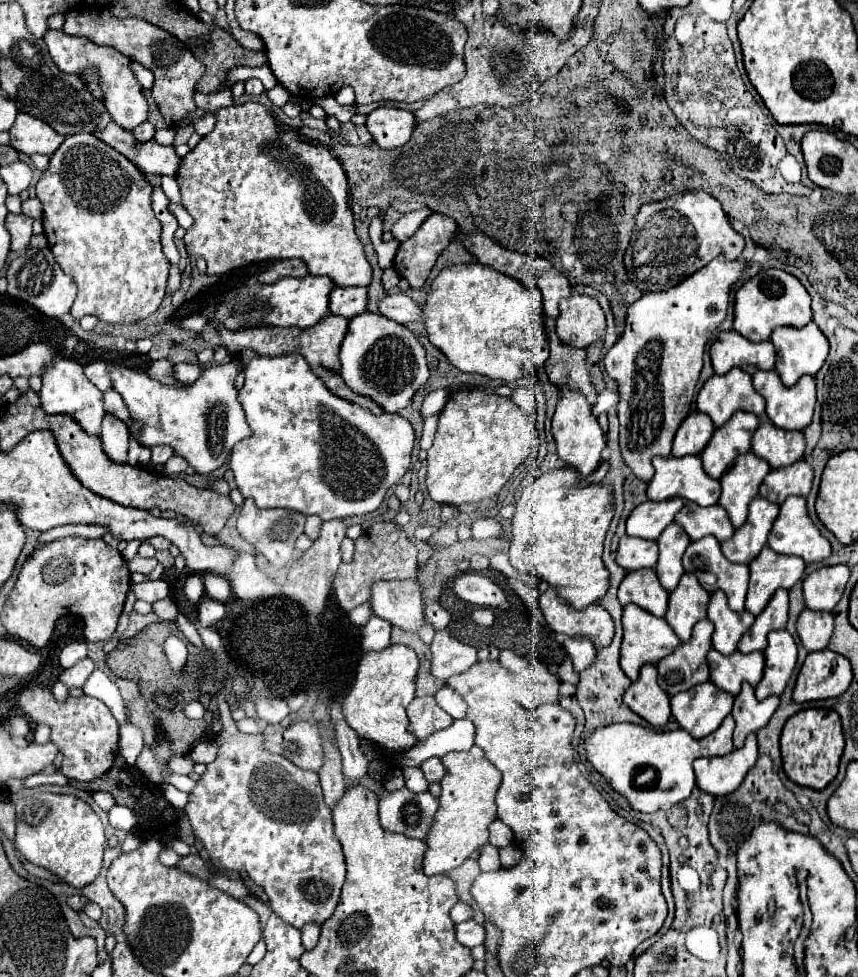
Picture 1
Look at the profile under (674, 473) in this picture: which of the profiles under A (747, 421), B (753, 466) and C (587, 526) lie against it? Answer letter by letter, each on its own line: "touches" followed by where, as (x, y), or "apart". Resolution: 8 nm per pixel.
A: touches (705, 470)
B: touches (720, 491)
C: apart

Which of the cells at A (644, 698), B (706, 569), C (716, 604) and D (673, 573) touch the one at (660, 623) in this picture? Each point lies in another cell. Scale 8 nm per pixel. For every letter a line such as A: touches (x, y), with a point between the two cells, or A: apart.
A: touches (640, 668)
B: apart
C: apart
D: apart

